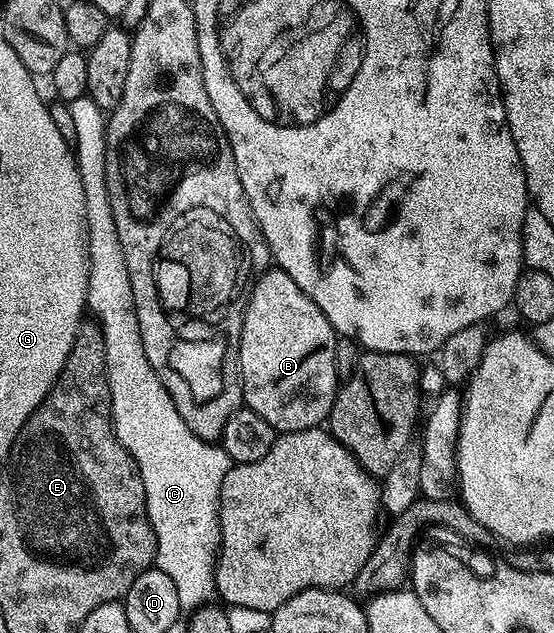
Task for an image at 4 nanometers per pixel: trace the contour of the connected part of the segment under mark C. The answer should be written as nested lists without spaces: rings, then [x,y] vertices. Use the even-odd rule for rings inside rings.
[[[84,95],[69,102],[69,115],[73,115],[73,127],[77,130],[77,143],[73,146],[73,152],[75,154],[75,162],[79,168],[79,174],[81,175],[81,191],[85,191],[87,266],[89,267],[87,309],[90,312],[95,312],[92,313],[94,320],[98,321],[105,335],[105,363],[107,364],[107,378],[109,379],[109,391],[111,392],[111,420],[115,422],[117,439],[123,444],[125,451],[129,451],[129,455],[133,455],[133,459],[139,468],[141,483],[145,483],[147,514],[157,539],[155,565],[161,571],[165,571],[165,575],[169,575],[169,579],[173,579],[173,587],[177,587],[177,599],[179,600],[180,610],[194,611],[200,606],[208,604],[217,593],[215,589],[215,563],[219,556],[219,496],[221,495],[221,483],[228,471],[231,470],[233,462],[231,462],[229,455],[223,450],[222,444],[202,441],[193,431],[189,431],[189,427],[185,427],[185,419],[181,419],[181,415],[177,415],[177,407],[173,403],[169,391],[165,391],[157,371],[153,371],[153,367],[145,355],[145,347],[141,343],[141,327],[137,323],[137,311],[133,303],[133,283],[129,283],[129,267],[125,267],[125,251],[121,251],[121,239],[117,235],[117,223],[113,223],[113,207],[109,203],[109,187],[107,186],[107,172],[105,171],[105,163],[107,162],[107,117],[105,116],[105,110],[97,107],[97,103],[93,103],[91,97]]]

